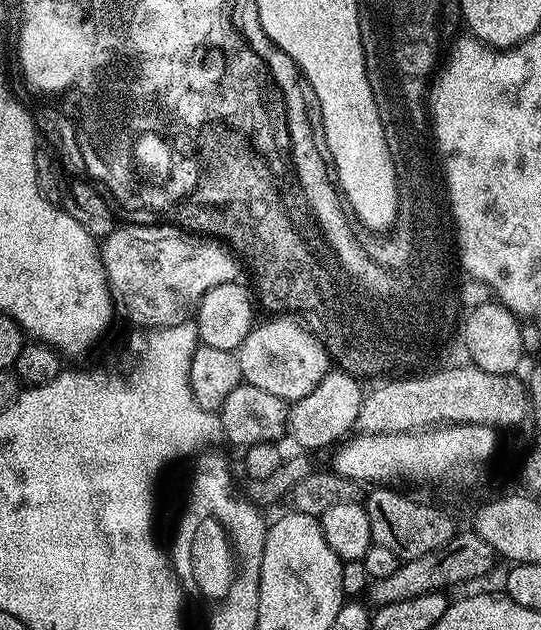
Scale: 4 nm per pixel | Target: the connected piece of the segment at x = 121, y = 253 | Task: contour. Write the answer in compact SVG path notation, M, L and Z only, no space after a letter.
M174 224L155 225L159 226L116 225L113 233L102 239L99 246L103 274L107 278L109 298L114 309L118 313L120 310L133 325L143 326L142 328L176 326L188 321L209 288L236 281L240 277L239 270L241 271L236 255L224 243L206 236L196 236Z

